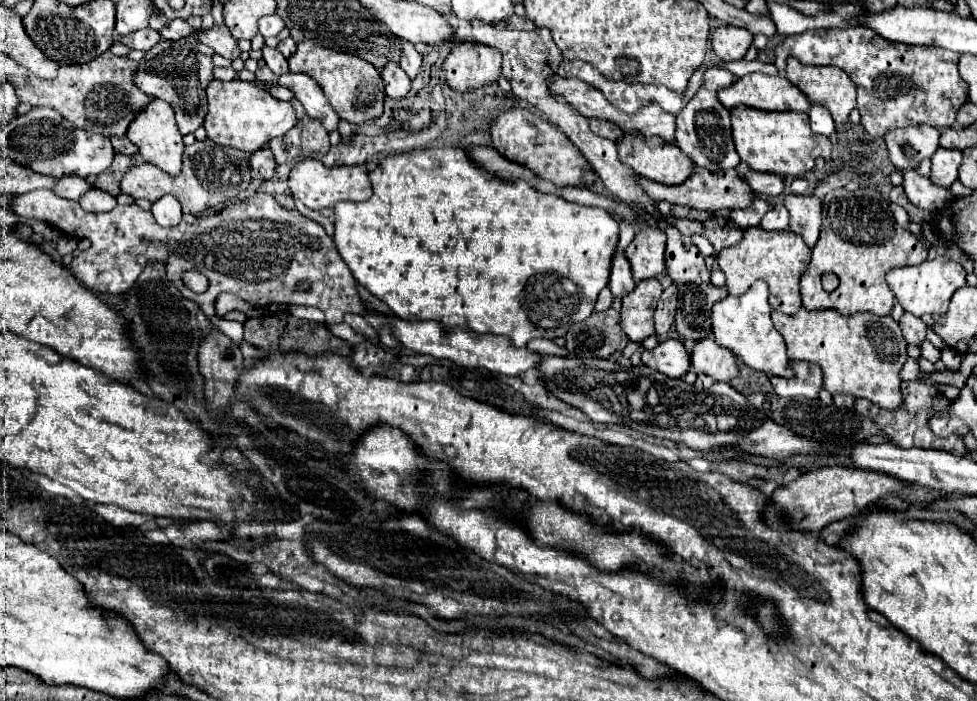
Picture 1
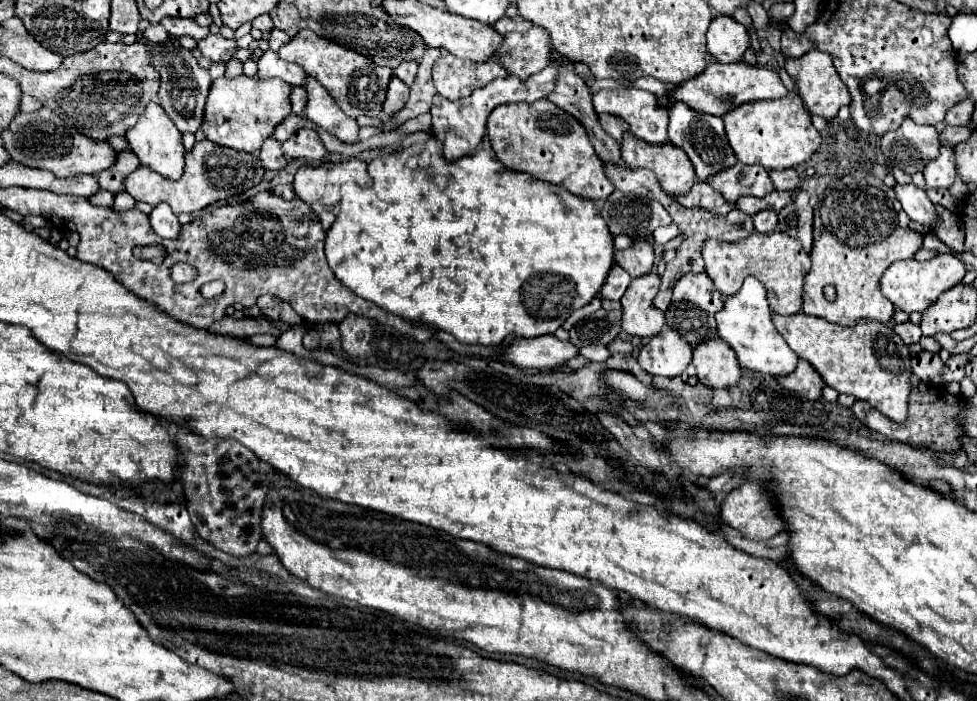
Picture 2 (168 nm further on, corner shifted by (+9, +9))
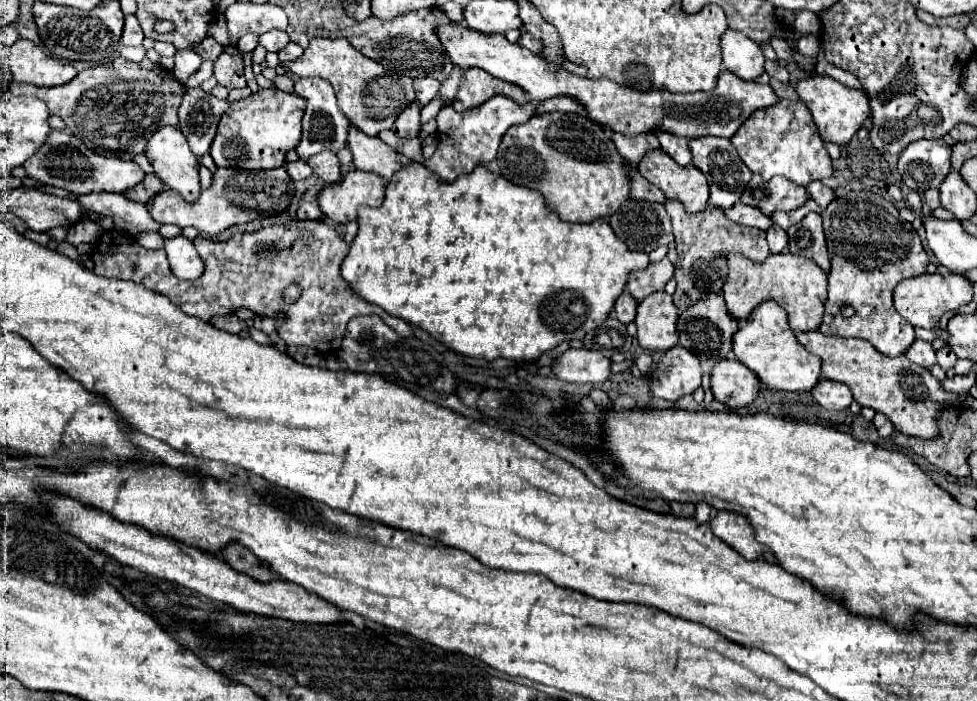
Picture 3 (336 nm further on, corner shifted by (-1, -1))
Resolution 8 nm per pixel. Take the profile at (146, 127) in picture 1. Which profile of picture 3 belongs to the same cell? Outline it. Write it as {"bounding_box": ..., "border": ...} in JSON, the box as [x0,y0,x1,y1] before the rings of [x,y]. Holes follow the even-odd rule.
{"bounding_box":[147,127,201,201],"border":[[[161,127],[147,143],[147,159],[155,169],[155,175],[165,183],[165,187],[179,191],[185,201],[195,201],[201,191],[199,183],[199,159],[191,153],[185,135],[177,127]]]}

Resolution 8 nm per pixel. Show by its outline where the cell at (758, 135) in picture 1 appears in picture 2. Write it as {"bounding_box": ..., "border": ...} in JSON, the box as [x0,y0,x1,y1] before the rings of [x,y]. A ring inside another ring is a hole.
{"bounding_box":[723,93,821,169],"border":[[[789,93],[777,101],[753,101],[735,107],[723,115],[725,131],[735,157],[745,165],[761,165],[765,169],[789,169],[811,159],[821,145],[821,133],[813,127],[811,115],[797,93]]]}

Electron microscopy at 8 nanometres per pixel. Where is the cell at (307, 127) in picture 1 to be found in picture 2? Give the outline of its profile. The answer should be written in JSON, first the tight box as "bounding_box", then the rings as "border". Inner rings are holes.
{"bounding_box":[289,129,325,161],"border":[[[297,129],[295,131],[295,143],[289,143],[289,157],[305,157],[309,161],[319,161],[325,155],[325,147],[321,143],[321,137],[313,129]]]}

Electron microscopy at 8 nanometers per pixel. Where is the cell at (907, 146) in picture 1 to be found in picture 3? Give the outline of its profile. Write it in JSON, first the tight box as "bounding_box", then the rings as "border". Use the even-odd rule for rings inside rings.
{"bounding_box":[897,139,951,195],"border":[[[919,139],[901,153],[897,171],[909,189],[923,195],[929,187],[939,187],[951,169],[951,147],[943,139]]]}

